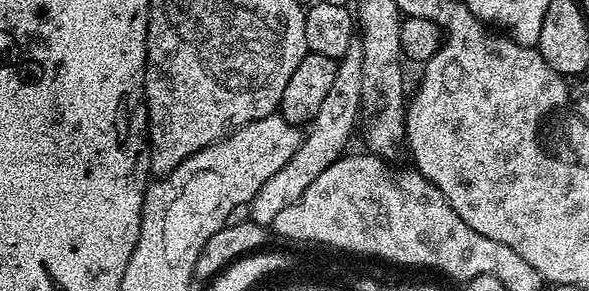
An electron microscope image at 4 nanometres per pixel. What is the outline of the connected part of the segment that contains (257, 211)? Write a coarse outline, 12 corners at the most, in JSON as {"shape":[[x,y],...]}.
{"shape":[[355,40],[292,160],[249,202],[273,227],[308,184],[347,153],[362,105]]}

